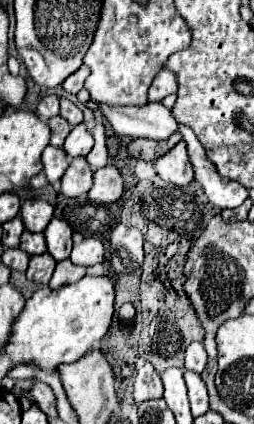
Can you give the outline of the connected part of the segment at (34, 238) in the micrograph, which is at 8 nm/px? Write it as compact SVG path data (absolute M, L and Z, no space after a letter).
M24 231L24 233L22 233L22 239L20 239L20 249L26 251L28 255L42 255L42 253L46 253L44 233Z

